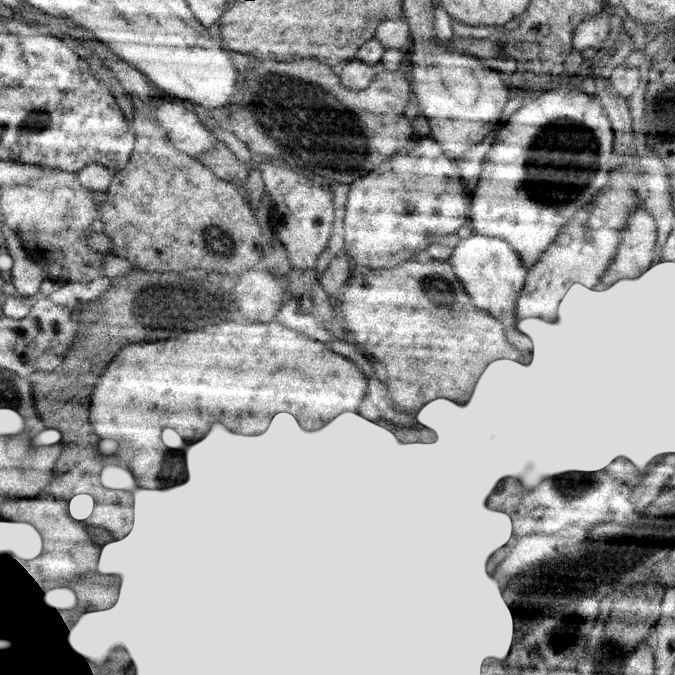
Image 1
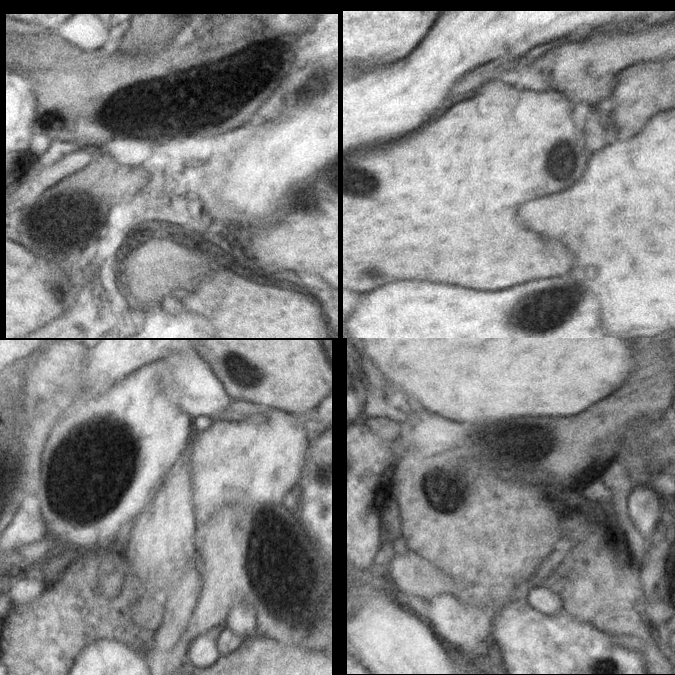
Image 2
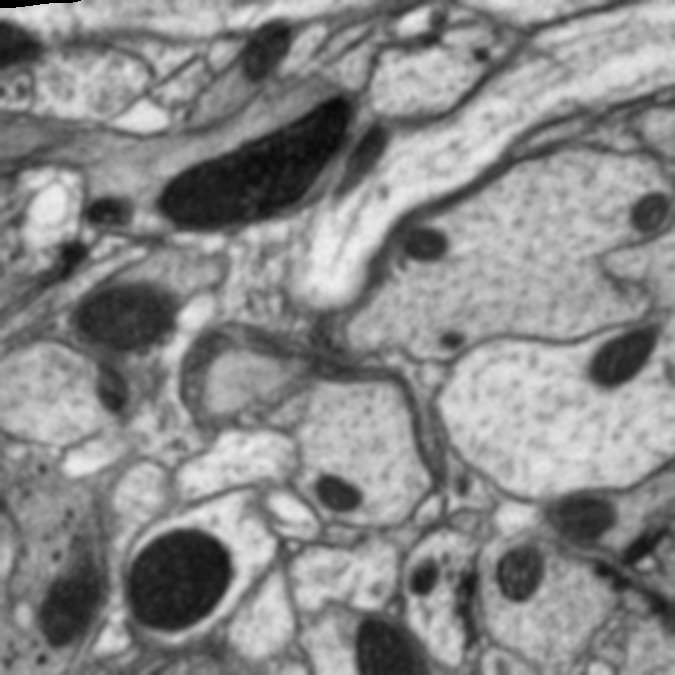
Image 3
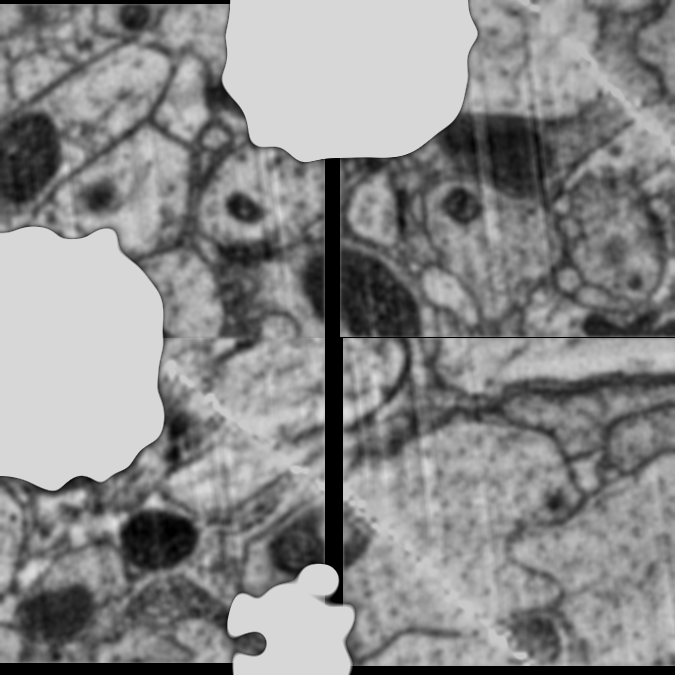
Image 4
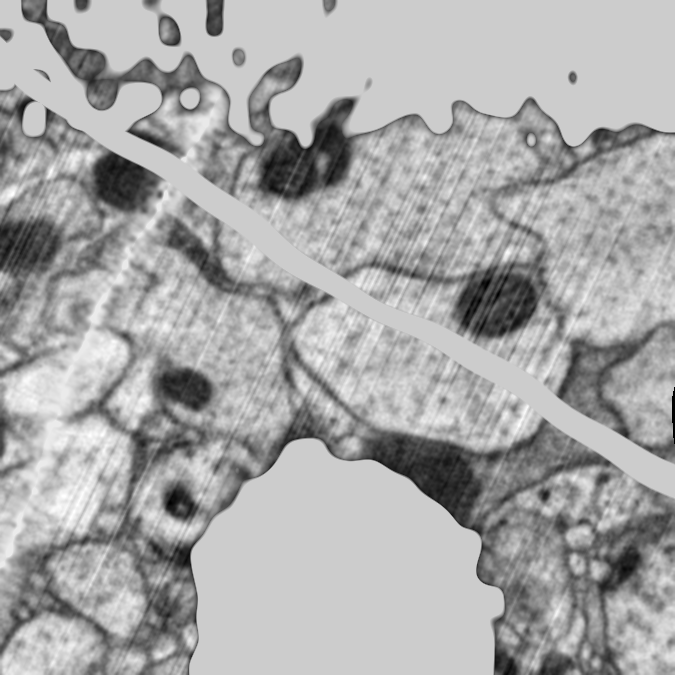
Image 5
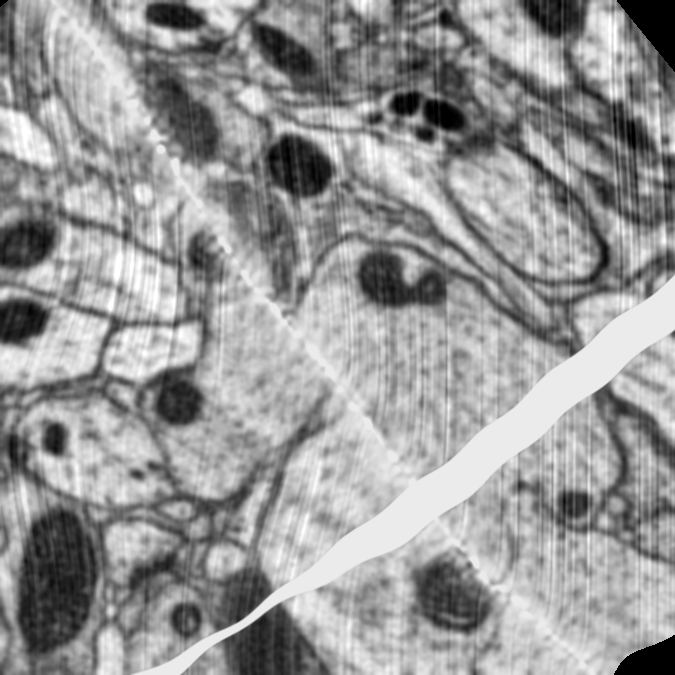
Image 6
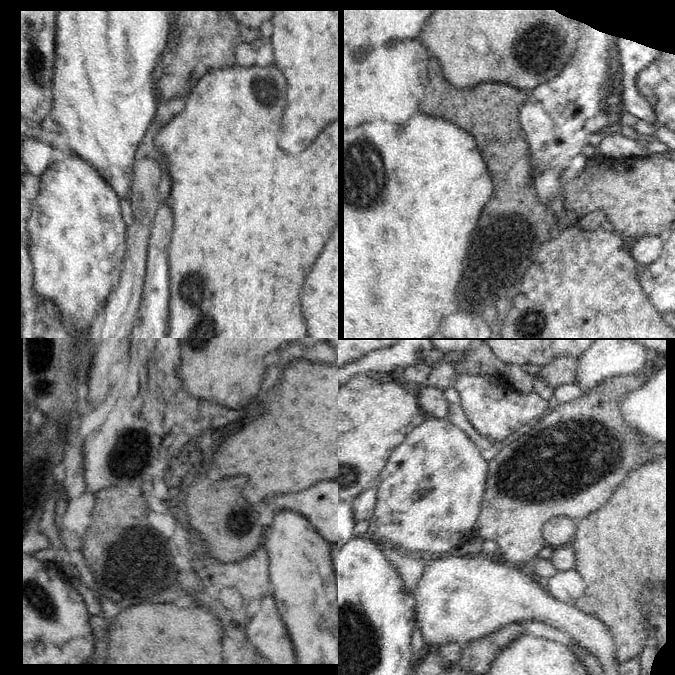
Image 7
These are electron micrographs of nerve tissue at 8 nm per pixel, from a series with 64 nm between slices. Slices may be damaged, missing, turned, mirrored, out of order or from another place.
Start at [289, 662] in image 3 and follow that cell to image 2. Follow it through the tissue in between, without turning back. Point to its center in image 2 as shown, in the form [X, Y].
[182, 605]

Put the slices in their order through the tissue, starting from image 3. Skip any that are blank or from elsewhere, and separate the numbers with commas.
3, 2, 1, 7, 6, 4, 5

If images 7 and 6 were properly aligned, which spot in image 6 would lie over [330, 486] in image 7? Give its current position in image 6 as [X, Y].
[187, 365]

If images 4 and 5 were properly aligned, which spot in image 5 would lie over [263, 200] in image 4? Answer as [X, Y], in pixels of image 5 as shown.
[203, 502]

